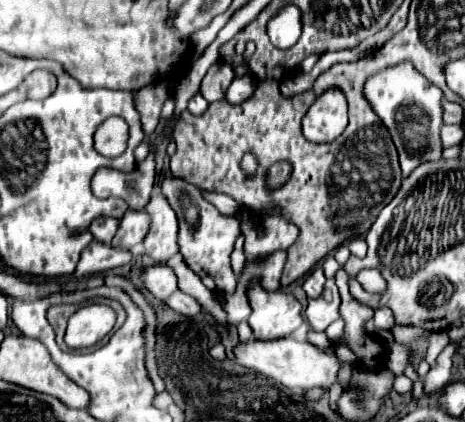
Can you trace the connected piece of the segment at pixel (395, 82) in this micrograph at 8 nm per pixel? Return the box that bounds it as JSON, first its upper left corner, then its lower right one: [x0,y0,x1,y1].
[364,61,444,177]

